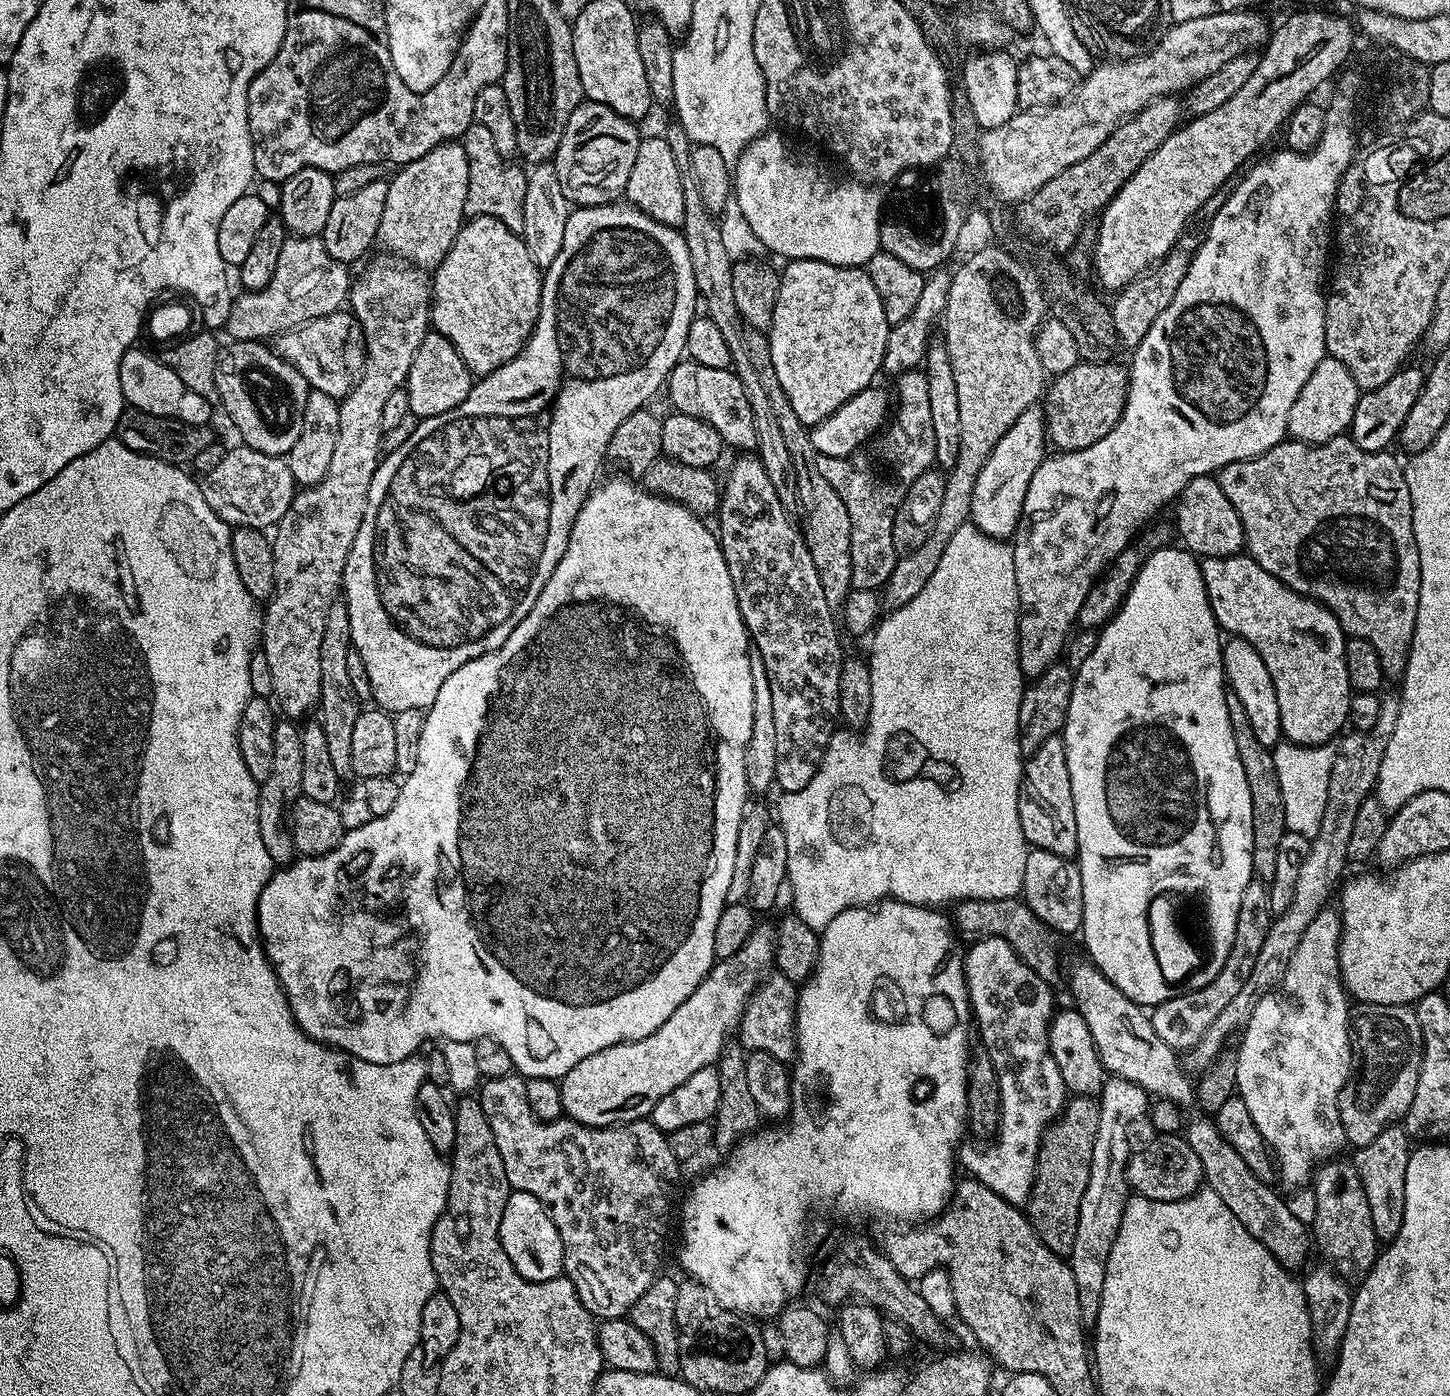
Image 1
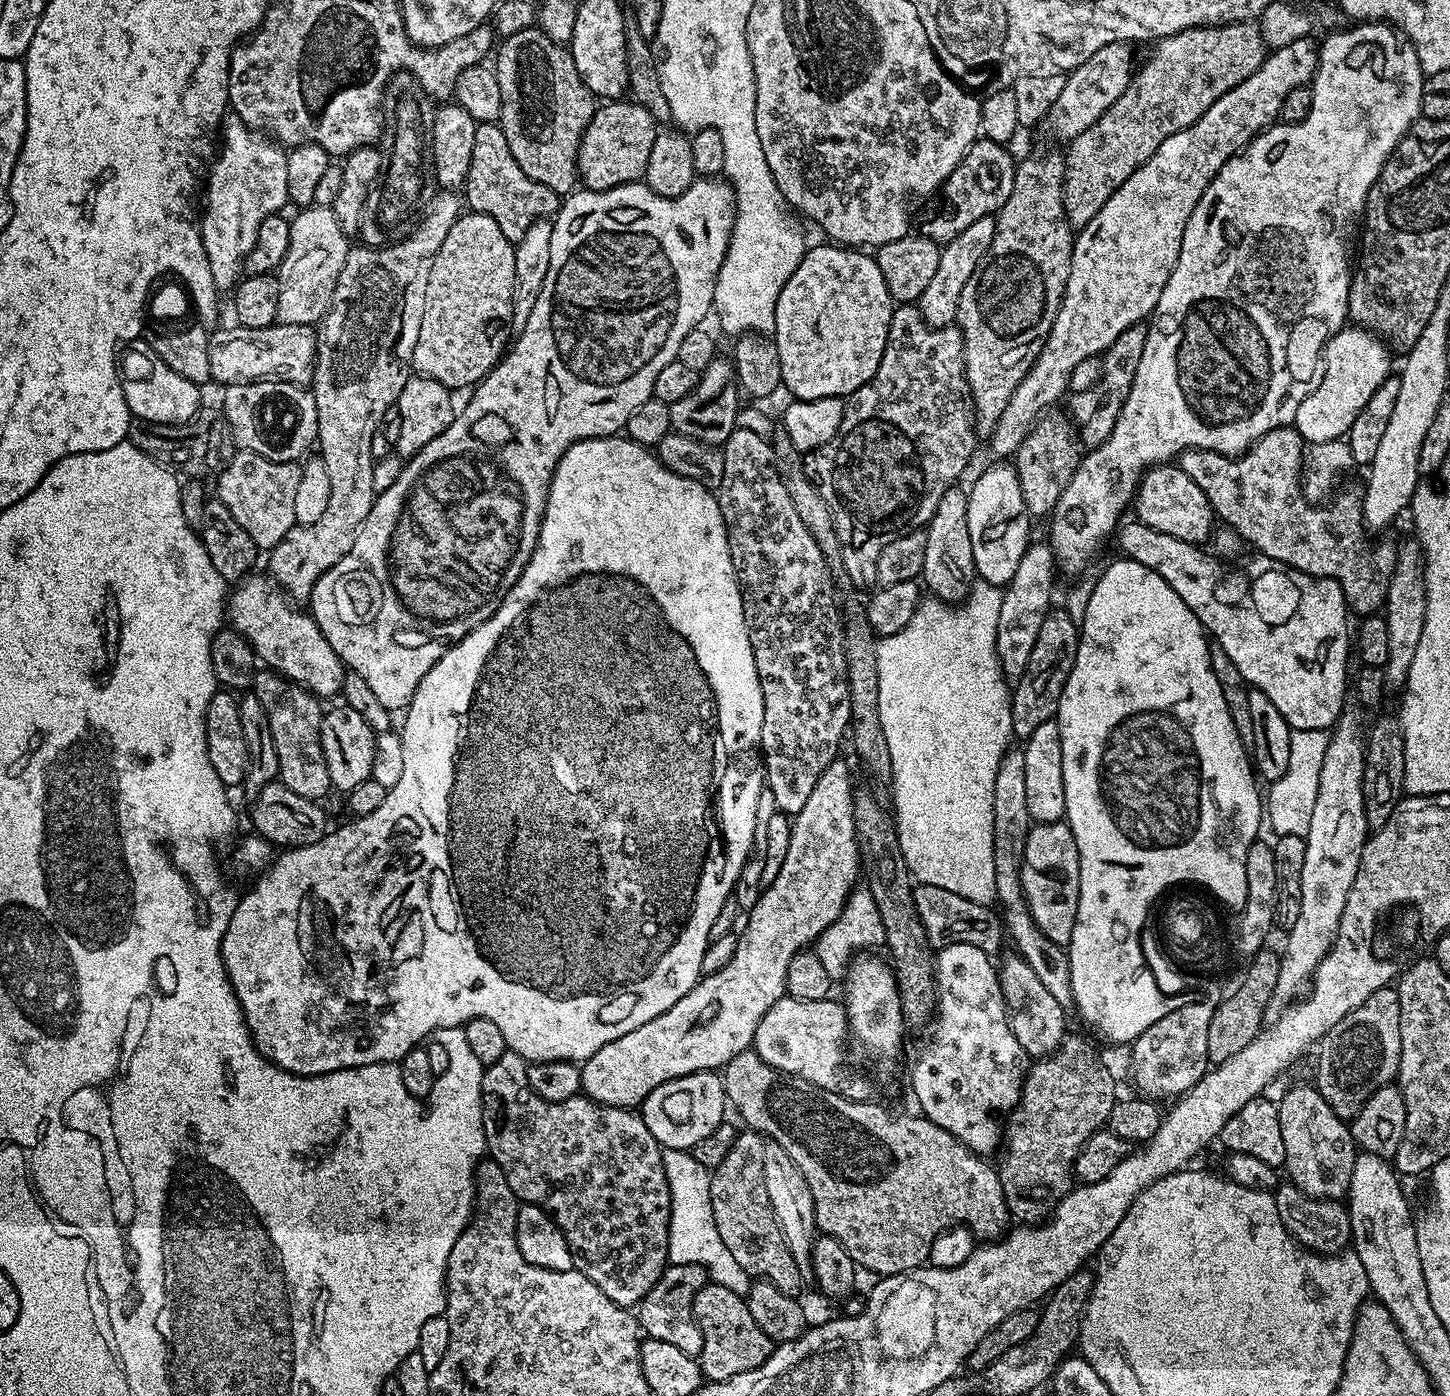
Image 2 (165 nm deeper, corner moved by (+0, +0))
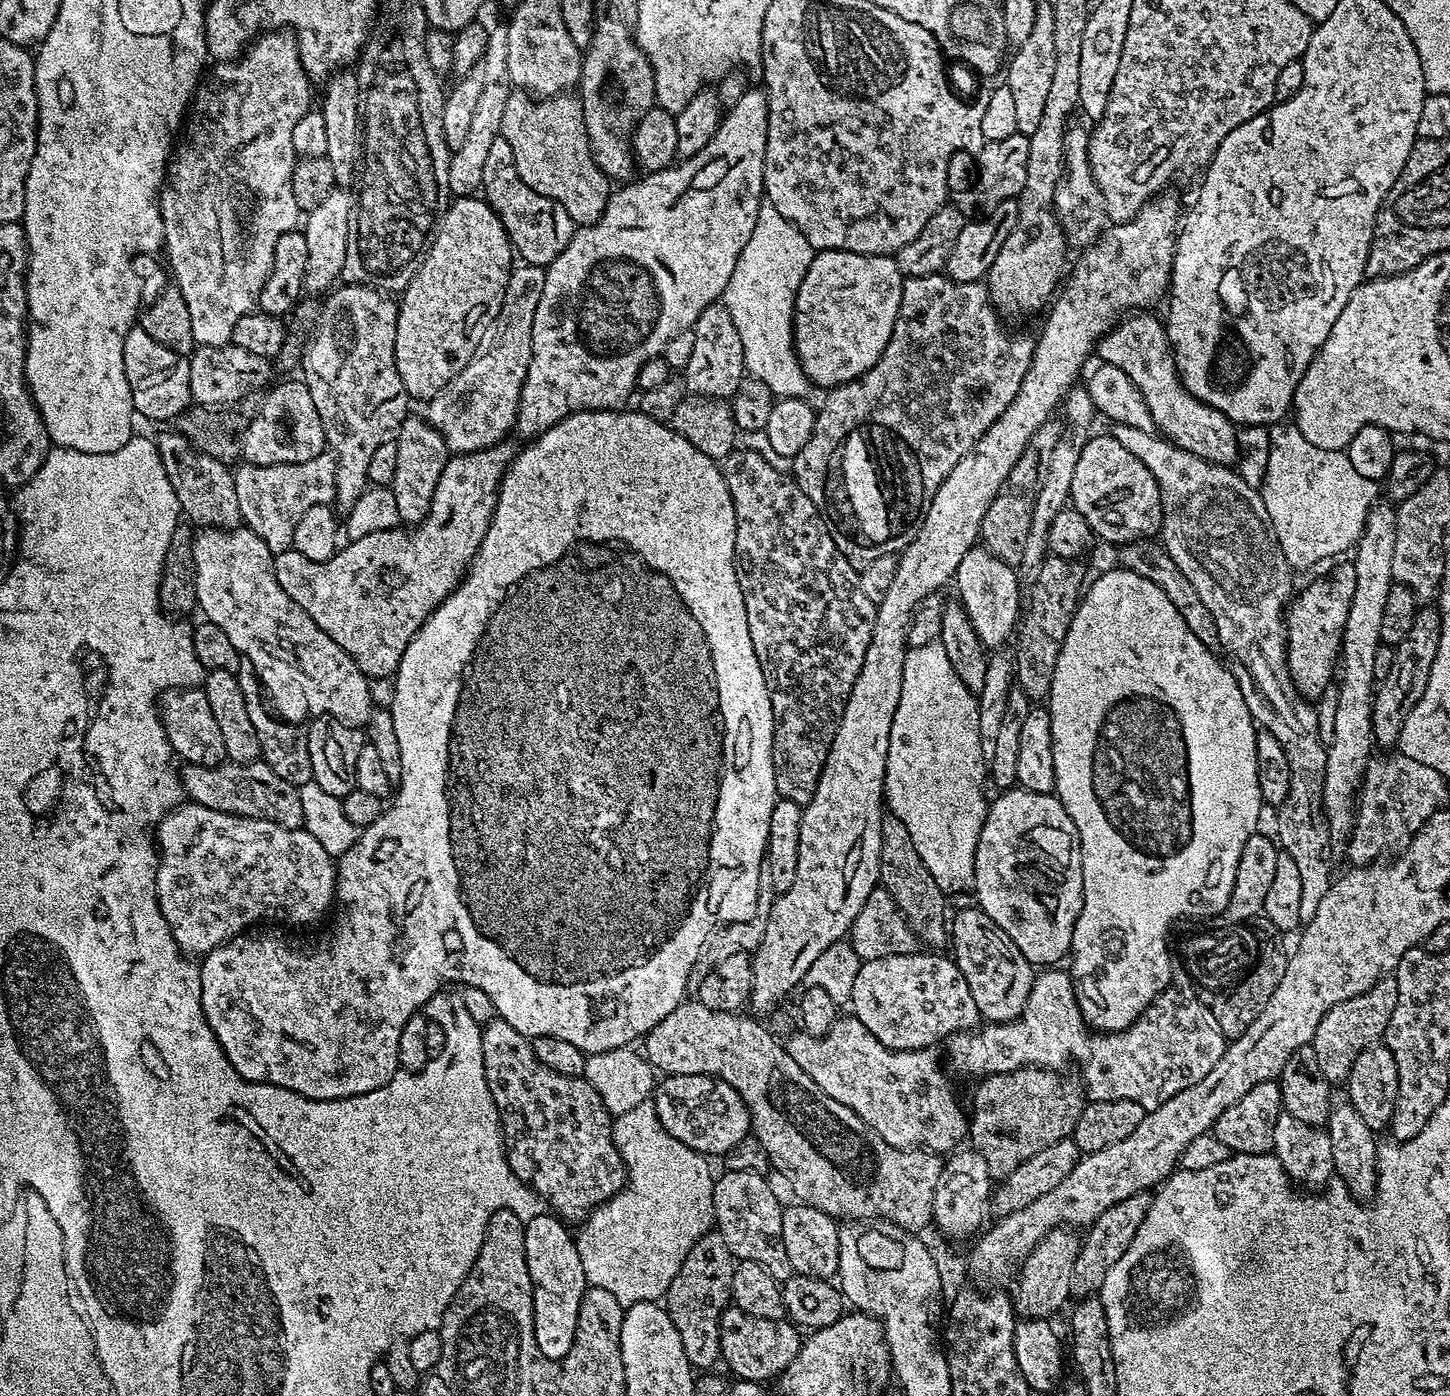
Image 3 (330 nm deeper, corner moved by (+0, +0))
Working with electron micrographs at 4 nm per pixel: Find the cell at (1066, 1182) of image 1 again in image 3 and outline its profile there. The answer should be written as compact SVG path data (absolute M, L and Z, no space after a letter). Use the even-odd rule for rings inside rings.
M1024 1067L983 1077L972 1096L969 1113L969 1141L982 1154L995 1181L1004 1180L1038 1150L1069 1139L1086 1103L1083 1083L1059 1071Z

